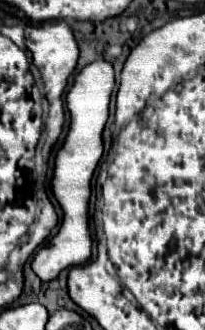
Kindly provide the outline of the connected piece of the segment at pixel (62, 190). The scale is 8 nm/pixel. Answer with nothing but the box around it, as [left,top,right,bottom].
[31,60,115,282]

